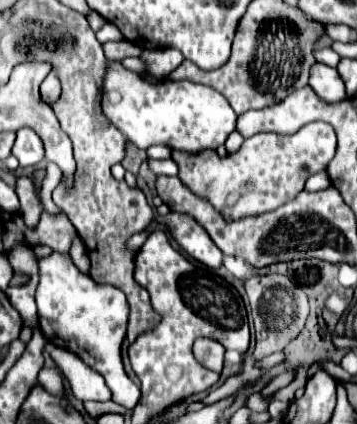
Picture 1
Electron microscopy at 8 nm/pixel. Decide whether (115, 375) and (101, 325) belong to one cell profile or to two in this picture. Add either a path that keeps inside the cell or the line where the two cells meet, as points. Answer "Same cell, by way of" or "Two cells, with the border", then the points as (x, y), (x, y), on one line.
Same cell, by way of (109, 350)

